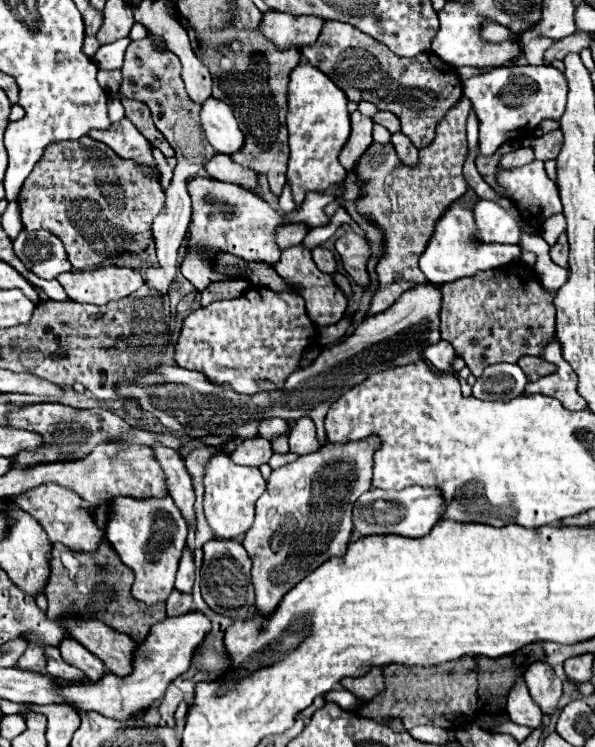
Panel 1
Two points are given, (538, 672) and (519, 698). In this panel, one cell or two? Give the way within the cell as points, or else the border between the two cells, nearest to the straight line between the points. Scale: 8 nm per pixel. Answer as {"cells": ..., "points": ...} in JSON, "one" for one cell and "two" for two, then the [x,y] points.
{"cells":"two","points":[[523,677],[530,696],[540,706],[544,714]]}

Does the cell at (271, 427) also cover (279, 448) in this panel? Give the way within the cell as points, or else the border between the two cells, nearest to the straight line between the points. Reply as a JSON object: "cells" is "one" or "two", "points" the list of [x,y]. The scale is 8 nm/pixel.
{"cells":"two","points":[[269,439],[272,439],[274,436],[279,436],[281,433],[286,432],[286,430],[288,430],[288,427],[291,426]]}

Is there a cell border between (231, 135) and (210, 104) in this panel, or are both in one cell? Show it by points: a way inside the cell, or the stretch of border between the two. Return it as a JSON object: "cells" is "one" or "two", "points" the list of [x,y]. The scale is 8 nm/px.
{"cells":"one","points":[[218,122]]}

